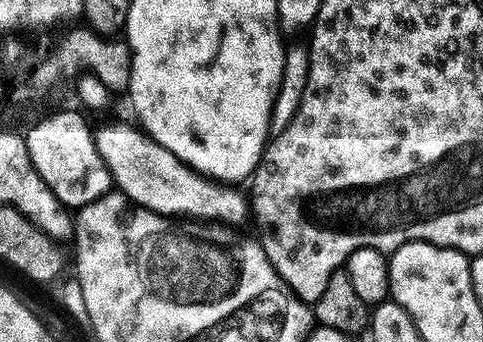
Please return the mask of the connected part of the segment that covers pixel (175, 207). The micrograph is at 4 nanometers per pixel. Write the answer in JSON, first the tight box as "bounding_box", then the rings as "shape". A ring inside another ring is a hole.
{"bounding_box":[93,124,249,224],"shape":[[[107,124],[104,128],[96,127],[93,135],[97,150],[111,172],[114,187],[139,207],[163,215],[194,216],[196,219],[222,220],[230,224],[239,224],[239,221],[248,219],[249,200],[244,193],[242,196],[235,189],[238,187],[194,172],[138,127]]]}

